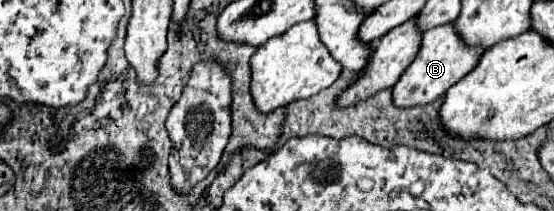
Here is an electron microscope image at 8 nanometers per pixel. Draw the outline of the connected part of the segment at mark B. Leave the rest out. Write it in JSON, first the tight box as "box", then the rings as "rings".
{"box":[391,23,483,107],"rings":[[[451,23],[423,33],[419,53],[415,55],[413,63],[405,69],[399,83],[395,83],[395,87],[391,91],[393,93],[393,105],[397,105],[397,107],[417,107],[417,105],[433,103],[433,101],[441,99],[451,85],[455,85],[465,73],[469,73],[475,67],[483,49],[479,49],[479,47],[469,49],[455,35],[457,33],[453,31]]]}

